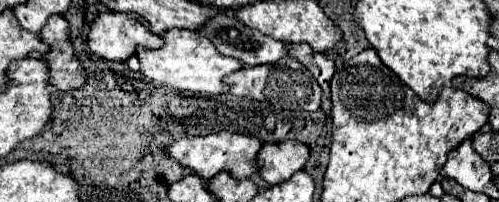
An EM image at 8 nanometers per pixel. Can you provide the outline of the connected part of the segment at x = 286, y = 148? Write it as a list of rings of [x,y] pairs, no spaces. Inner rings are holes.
[[[296,140],[266,142],[260,148],[256,164],[258,164],[260,176],[268,184],[282,184],[292,174],[302,170],[308,156],[310,156],[308,146],[304,146],[304,144],[296,142]]]

